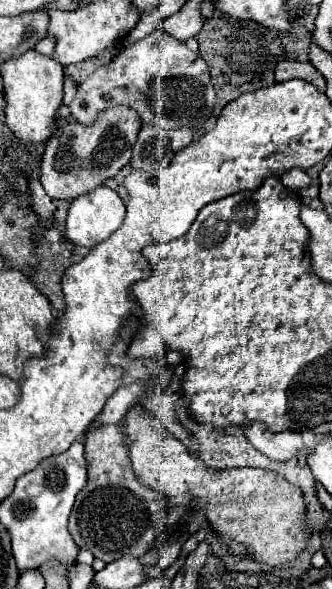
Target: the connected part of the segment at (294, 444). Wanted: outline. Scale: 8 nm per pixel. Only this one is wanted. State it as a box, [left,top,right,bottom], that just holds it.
[245,423,305,461]

